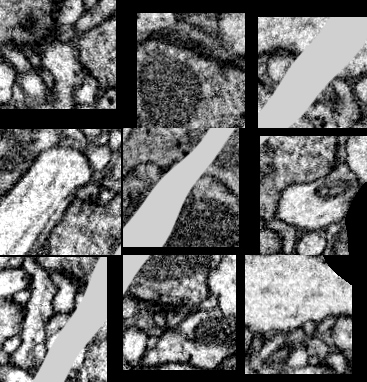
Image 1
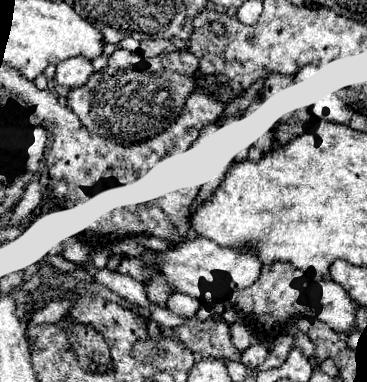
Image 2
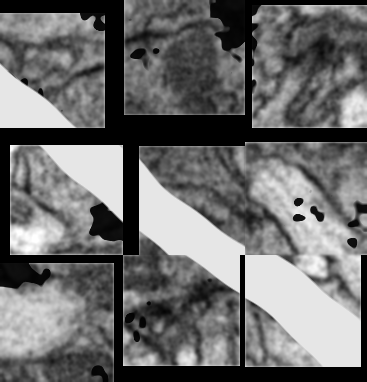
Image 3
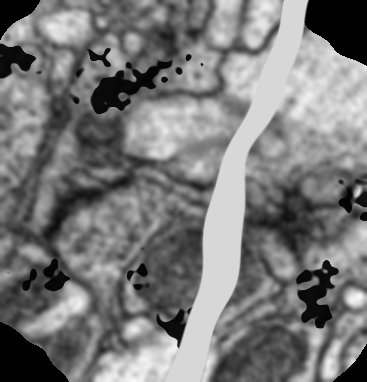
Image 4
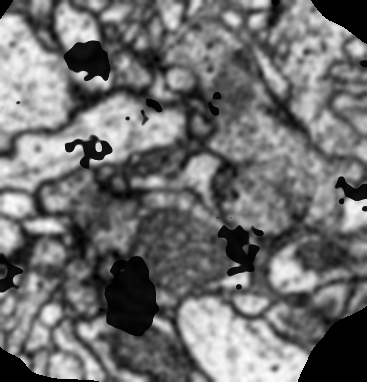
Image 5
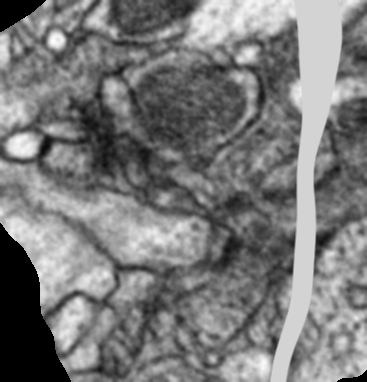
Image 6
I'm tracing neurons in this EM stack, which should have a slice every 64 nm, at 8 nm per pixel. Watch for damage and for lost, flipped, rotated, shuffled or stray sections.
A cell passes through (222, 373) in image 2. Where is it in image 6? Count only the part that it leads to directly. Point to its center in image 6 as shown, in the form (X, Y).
(250, 364)

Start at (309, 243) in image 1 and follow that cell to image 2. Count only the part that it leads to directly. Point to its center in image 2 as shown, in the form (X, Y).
(73, 73)

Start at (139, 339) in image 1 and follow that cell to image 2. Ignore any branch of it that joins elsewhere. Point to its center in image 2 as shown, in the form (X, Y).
(248, 12)

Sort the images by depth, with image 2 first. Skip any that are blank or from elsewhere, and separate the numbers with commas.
2, 4, 6, 5, 3, 1

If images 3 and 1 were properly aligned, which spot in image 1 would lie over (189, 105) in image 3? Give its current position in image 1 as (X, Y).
(168, 125)

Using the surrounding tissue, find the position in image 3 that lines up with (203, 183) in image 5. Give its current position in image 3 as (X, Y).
(184, 175)

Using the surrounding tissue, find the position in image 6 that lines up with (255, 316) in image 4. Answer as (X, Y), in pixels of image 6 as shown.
(148, 49)

